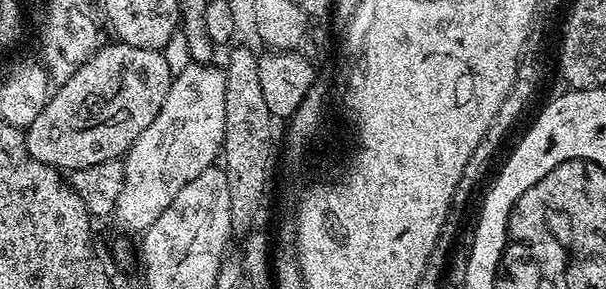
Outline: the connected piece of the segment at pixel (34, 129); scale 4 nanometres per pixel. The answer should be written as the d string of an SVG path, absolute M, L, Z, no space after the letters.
M113 43L104 45L99 52L83 59L82 63L73 69L74 73L59 88L57 85L53 89L44 110L36 114L36 122L32 122L24 132L26 149L32 158L59 170L96 166L100 162L125 157L136 138L140 138L140 134L144 134L144 130L152 126L156 114L160 114L170 93L172 73L168 62L159 49Z

